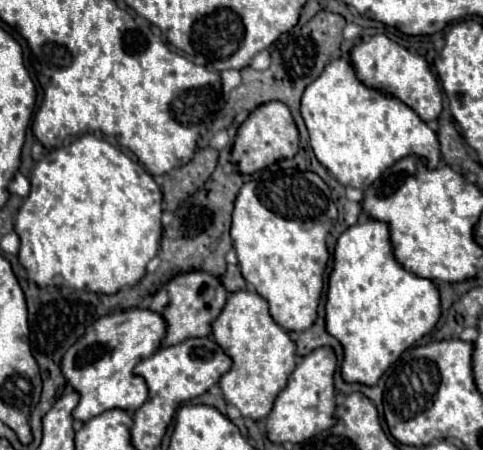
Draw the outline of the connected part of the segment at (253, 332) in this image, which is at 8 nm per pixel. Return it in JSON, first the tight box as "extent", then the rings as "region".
{"extent":[212,291,296,421],"region":[[[254,291],[228,295],[226,305],[212,323],[212,337],[232,359],[230,371],[224,373],[218,383],[226,403],[234,405],[244,417],[254,421],[264,419],[296,367],[296,345],[290,341],[288,333],[274,323],[268,313],[268,303]]]}

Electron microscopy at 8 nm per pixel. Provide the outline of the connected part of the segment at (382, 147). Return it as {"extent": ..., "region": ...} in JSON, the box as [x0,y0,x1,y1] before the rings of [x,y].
{"extent":[300,59,440,189],"region":[[[334,59],[302,95],[300,113],[316,159],[342,183],[356,189],[372,185],[394,161],[406,155],[426,159],[428,169],[440,165],[436,133],[402,101],[364,87],[346,59]]]}

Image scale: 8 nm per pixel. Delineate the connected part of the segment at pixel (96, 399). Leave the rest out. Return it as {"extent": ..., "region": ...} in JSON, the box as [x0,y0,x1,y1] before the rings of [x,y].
{"extent":[60,309,164,423],"region":[[[148,309],[112,313],[100,317],[92,327],[88,327],[82,339],[64,353],[60,363],[62,375],[80,395],[80,403],[72,413],[74,421],[86,423],[88,419],[110,409],[134,413],[146,401],[148,389],[144,379],[138,379],[132,369],[140,359],[150,357],[160,347],[164,331],[164,319]]]}

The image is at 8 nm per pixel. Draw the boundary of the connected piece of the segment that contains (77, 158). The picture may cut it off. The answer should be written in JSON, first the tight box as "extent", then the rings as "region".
{"extent":[14,135,162,293],"region":[[[84,135],[78,141],[60,147],[48,155],[44,155],[38,165],[34,167],[32,175],[30,175],[30,195],[24,199],[18,217],[16,217],[16,225],[14,231],[20,237],[20,251],[18,251],[18,259],[20,265],[26,269],[28,279],[34,281],[38,287],[74,287],[74,289],[86,289],[86,291],[94,291],[94,293],[116,293],[120,287],[124,285],[136,285],[142,275],[146,273],[146,263],[156,255],[158,251],[158,241],[162,235],[162,223],[160,223],[160,215],[162,215],[162,191],[160,187],[154,183],[154,179],[148,175],[144,177],[144,171],[138,169],[138,163],[130,159],[128,155],[123,153],[121,149],[114,144],[109,143],[105,138],[97,138],[94,135]]]}

